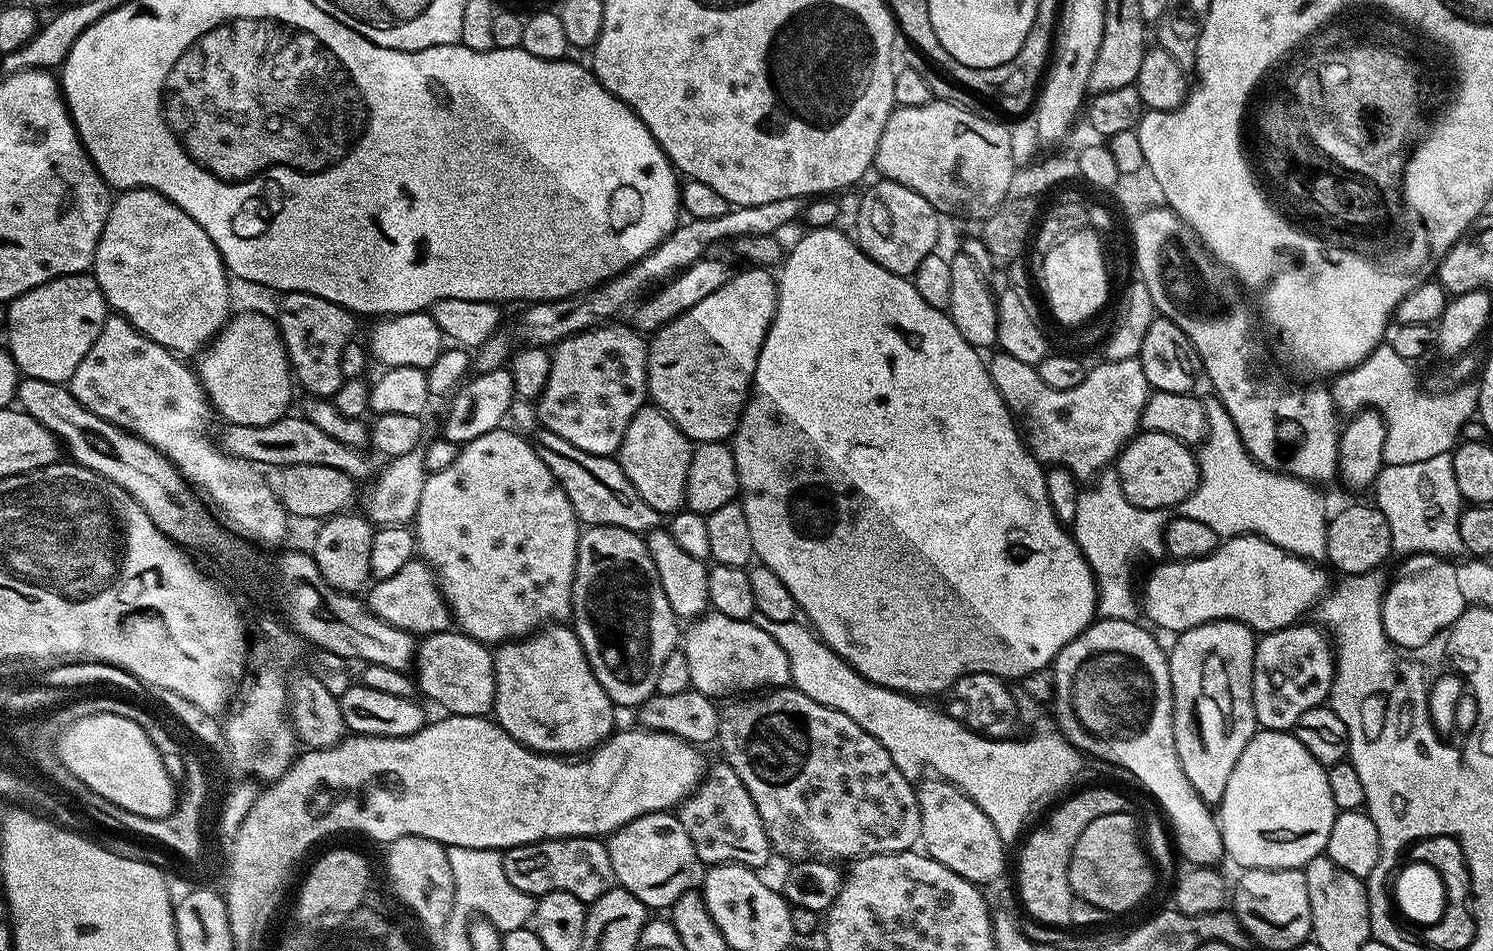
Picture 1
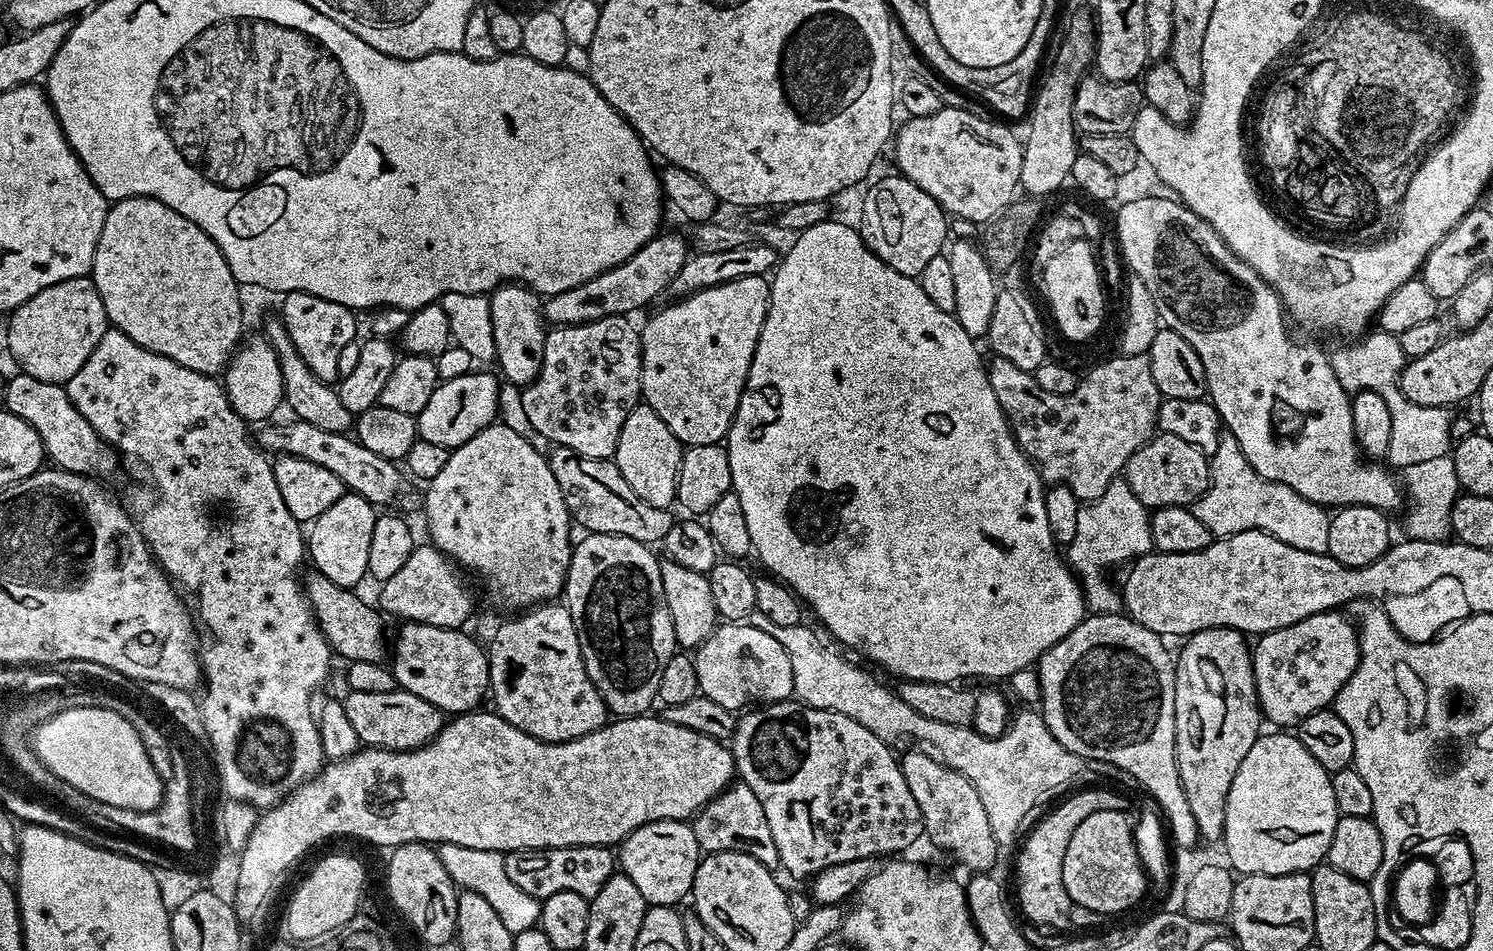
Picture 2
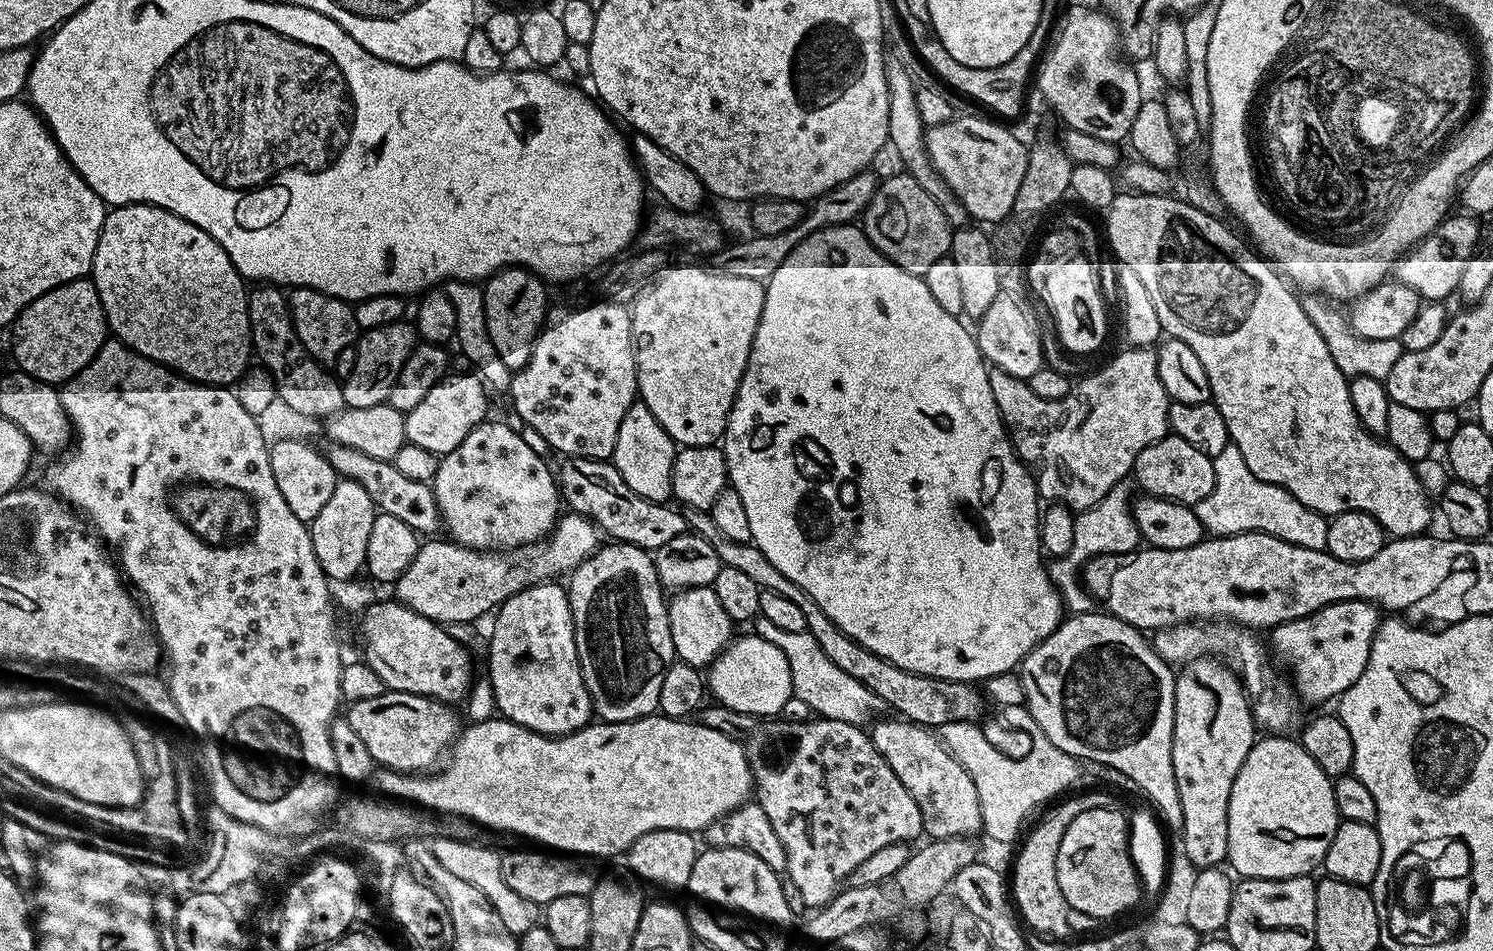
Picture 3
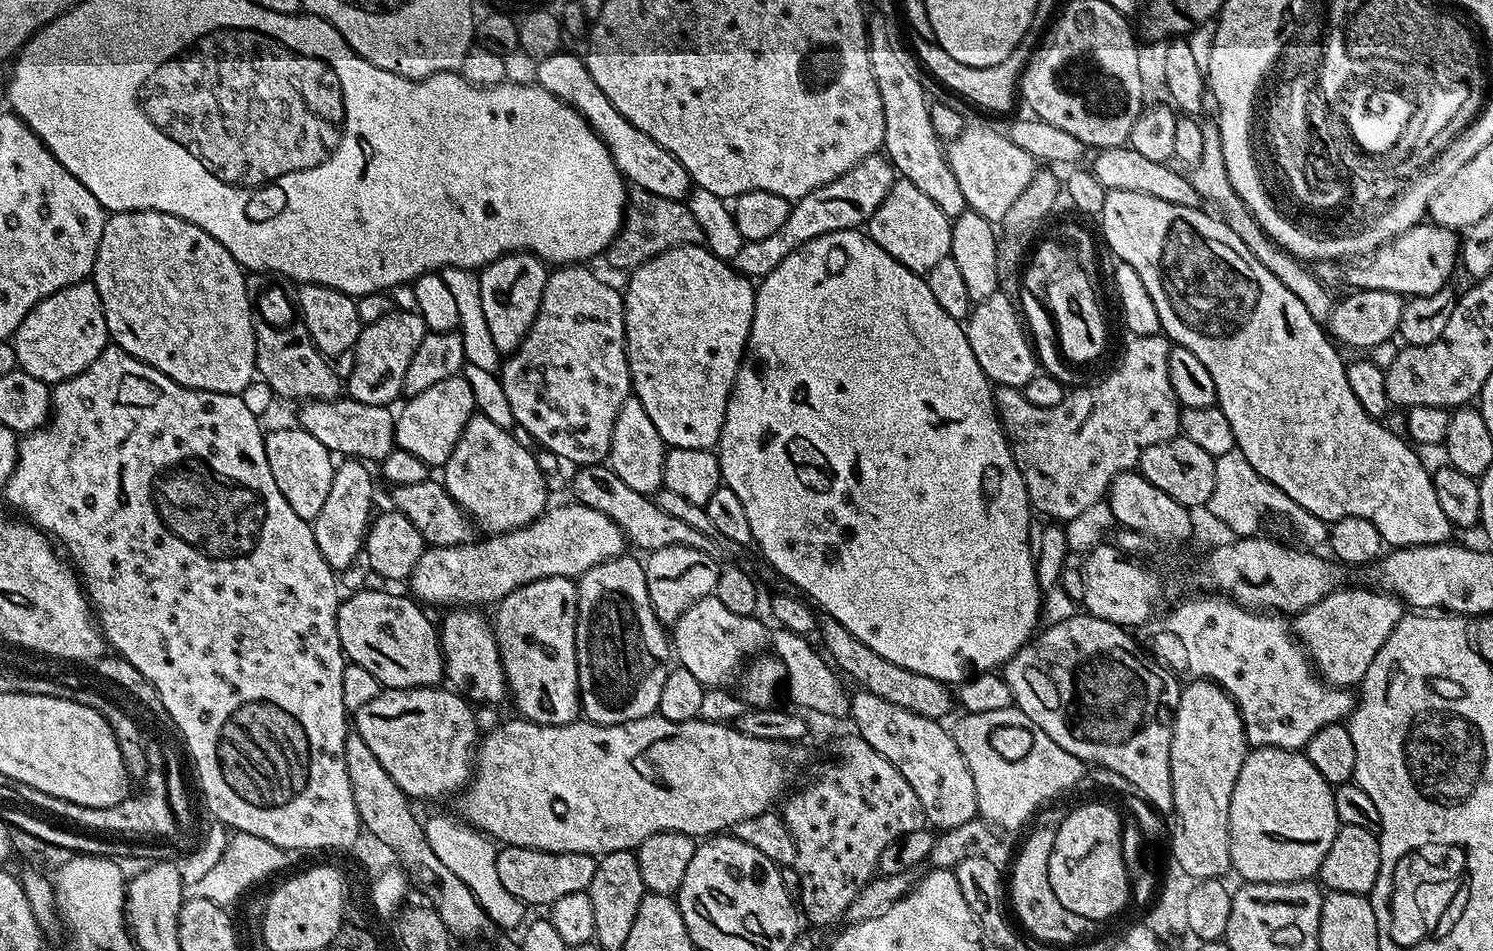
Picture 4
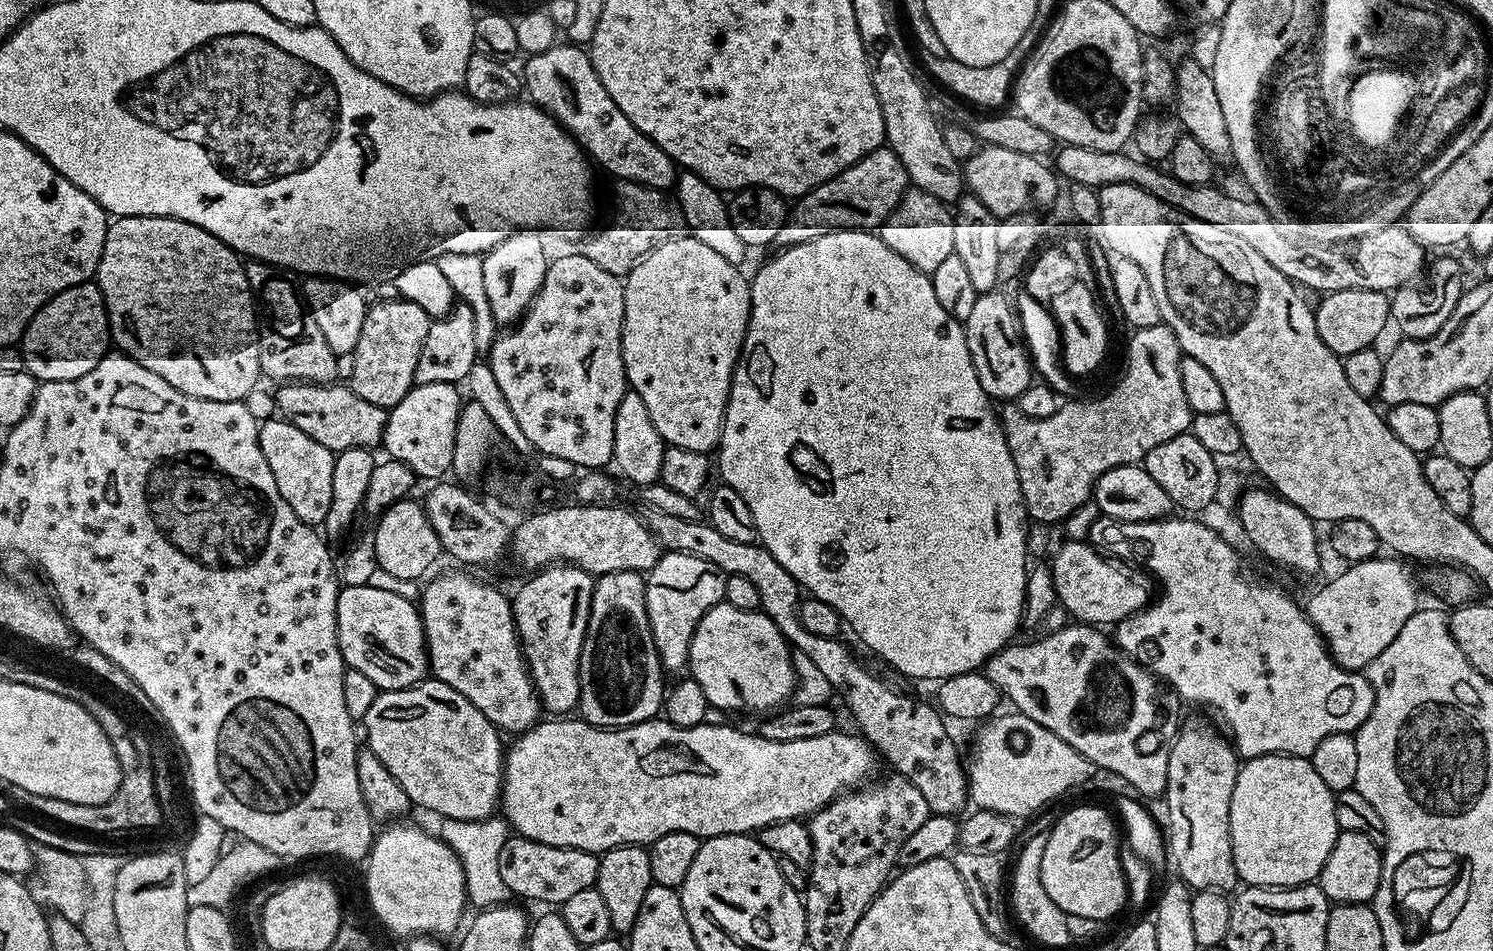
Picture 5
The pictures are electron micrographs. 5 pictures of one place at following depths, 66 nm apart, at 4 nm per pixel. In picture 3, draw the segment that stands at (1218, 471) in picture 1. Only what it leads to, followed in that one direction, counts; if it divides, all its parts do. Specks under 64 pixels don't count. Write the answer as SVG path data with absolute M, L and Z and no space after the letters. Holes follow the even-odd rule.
M1230 442L1222 454L1213 456L1212 465L1214 490L1202 502L1194 505L1205 533L1233 536L1239 532L1268 532L1294 546L1326 549L1329 517L1302 506L1302 502L1298 502L1298 498L1286 490L1262 482L1262 478L1250 474L1250 466L1246 466L1246 458L1242 458L1242 450L1238 450L1236 444Z

